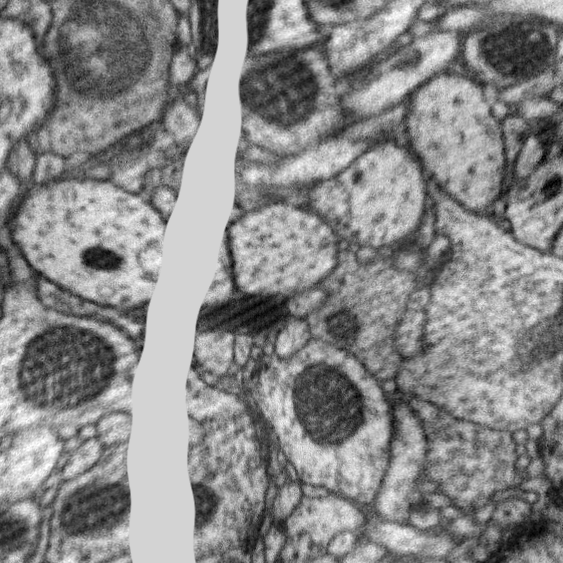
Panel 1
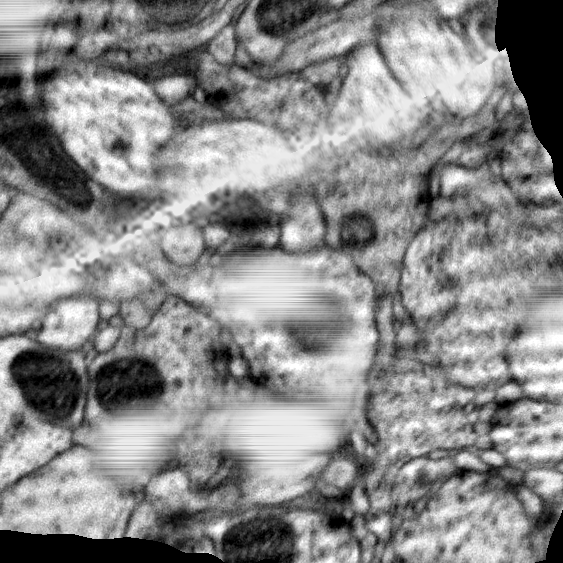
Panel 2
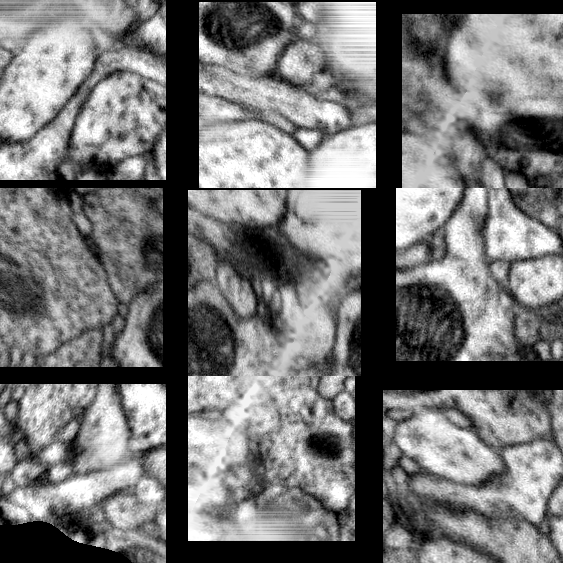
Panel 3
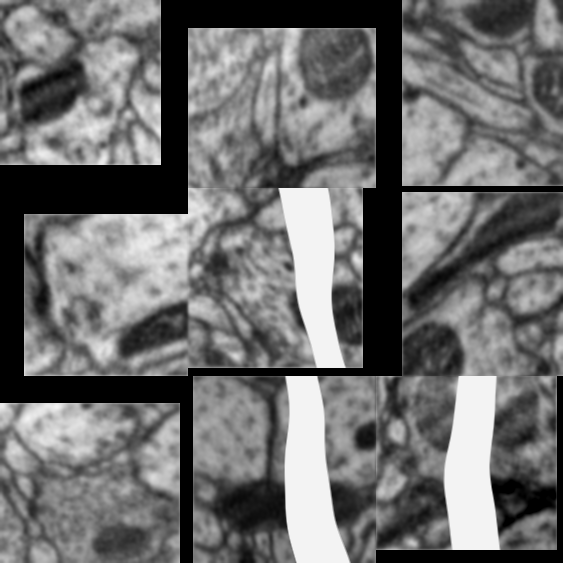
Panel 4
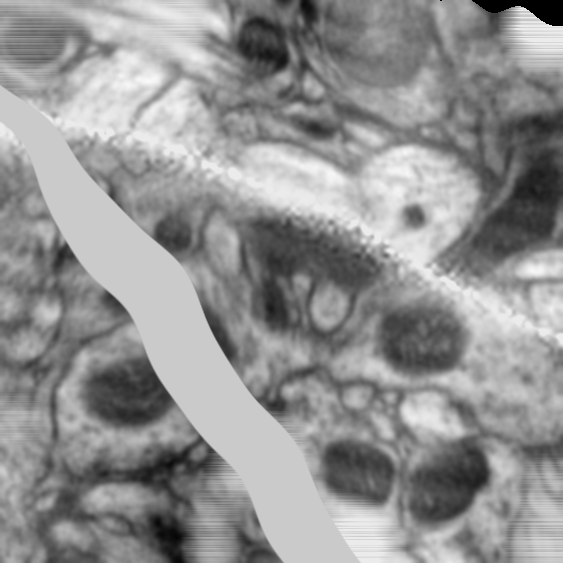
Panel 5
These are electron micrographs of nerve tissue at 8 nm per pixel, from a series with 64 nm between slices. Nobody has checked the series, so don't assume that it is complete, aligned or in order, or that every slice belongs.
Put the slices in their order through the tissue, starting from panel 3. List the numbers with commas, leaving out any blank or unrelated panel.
3, 1, 4, 5, 2

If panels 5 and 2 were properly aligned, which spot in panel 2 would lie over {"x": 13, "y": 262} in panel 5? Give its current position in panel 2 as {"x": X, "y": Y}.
{"x": 469, "y": 210}

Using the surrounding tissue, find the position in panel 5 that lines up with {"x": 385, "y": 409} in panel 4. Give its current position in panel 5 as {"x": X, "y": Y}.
{"x": 300, "y": 16}

